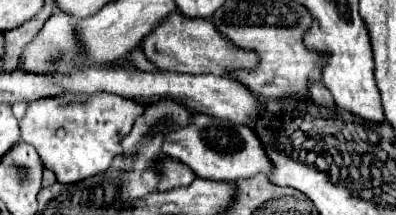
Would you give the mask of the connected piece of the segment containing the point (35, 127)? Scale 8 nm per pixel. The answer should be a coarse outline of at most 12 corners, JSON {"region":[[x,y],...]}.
{"region":[[28,102],[22,140],[58,182],[100,174],[144,104]]}

